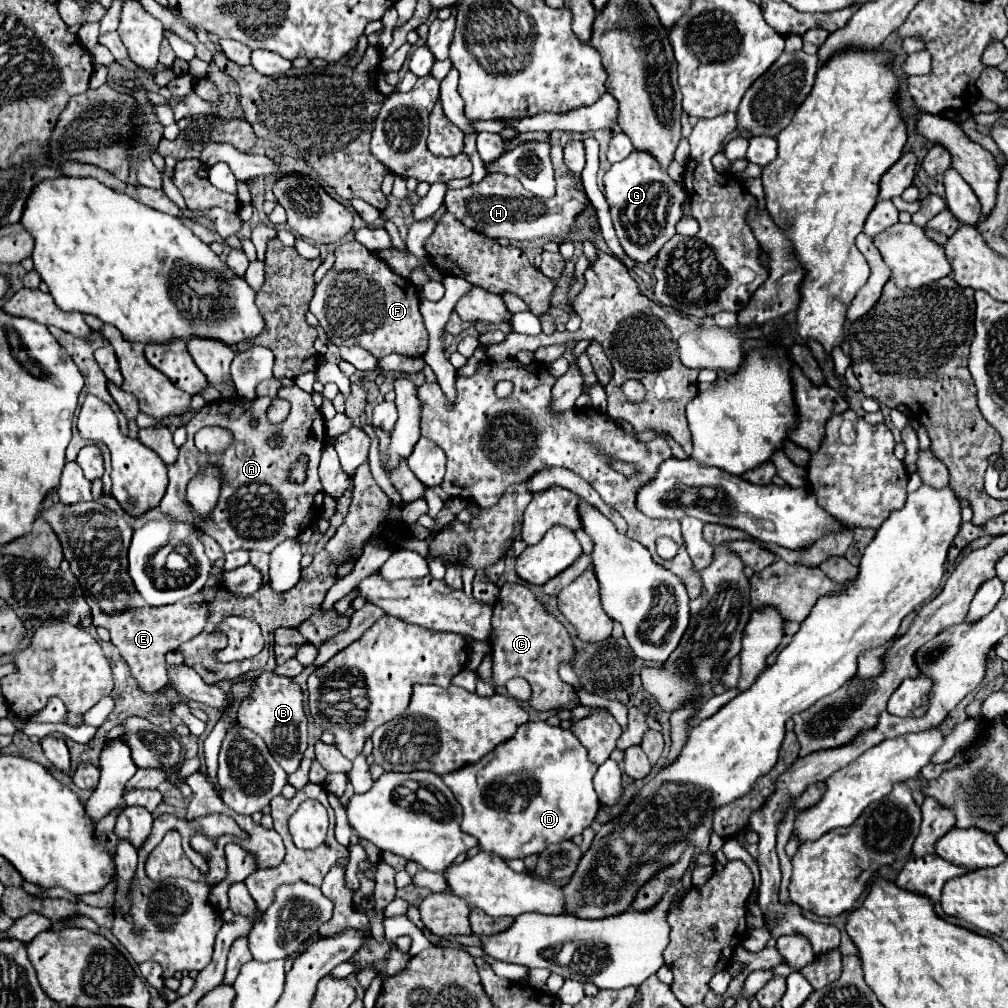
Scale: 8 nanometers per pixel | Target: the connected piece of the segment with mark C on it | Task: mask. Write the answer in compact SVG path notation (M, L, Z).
M504 584L500 588L500 596L496 600L494 606L494 616L492 616L492 636L490 636L490 644L492 644L492 670L494 670L494 682L496 686L506 684L510 678L524 678L530 682L532 686L532 708L536 710L554 710L558 706L562 708L570 708L574 706L574 688L566 682L560 680L558 676L558 666L562 662L572 664L574 662L574 646L572 640L566 632L566 628L552 616L546 612L546 608L532 596L532 592L522 586L522 584Z

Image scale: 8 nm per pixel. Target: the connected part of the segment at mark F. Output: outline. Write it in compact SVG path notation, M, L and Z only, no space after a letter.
M352 240L346 244L340 244L336 250L336 262L334 266L326 272L324 280L318 282L314 290L314 298L310 302L310 312L318 318L320 326L328 334L328 338L336 346L362 346L368 350L372 356L382 358L386 354L404 354L418 358L428 350L428 332L422 322L420 310L418 310L418 298L416 298L416 288L412 282L406 282L398 274L390 270L386 262L370 254L360 242Z

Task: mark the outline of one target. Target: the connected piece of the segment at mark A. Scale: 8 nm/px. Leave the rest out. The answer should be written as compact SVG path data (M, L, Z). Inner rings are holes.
M298 386L280 388L278 396L290 402L290 414L288 418L276 426L270 424L266 418L266 412L272 404L272 398L258 398L252 404L246 404L238 398L230 400L218 400L212 404L206 404L200 412L192 416L188 422L188 440L180 448L178 460L174 466L168 466L168 490L160 502L160 510L168 512L172 516L178 516L180 520L190 518L190 506L184 504L186 484L206 466L206 464L218 464L222 468L222 494L220 500L212 512L210 522L204 526L206 534L212 536L224 552L234 550L260 550L260 552L272 552L282 540L298 538L300 532L310 528L314 520L320 516L324 502L324 490L318 478L318 464L322 450L326 446L326 422L322 412L312 402L312 396ZM258 418L258 426L252 426L250 420ZM204 426L220 426L232 432L234 440L232 444L218 454L202 454L194 446L194 434ZM272 434L280 434L282 440L278 446L270 446L268 438ZM308 454L308 476L304 484L294 484L288 478L290 466L298 460L298 456Z

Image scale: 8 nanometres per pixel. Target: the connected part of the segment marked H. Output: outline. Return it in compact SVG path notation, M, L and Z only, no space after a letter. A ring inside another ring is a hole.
M552 146L550 150L554 178L556 178L556 194L554 198L538 198L532 192L524 190L524 186L506 174L486 174L486 178L476 186L466 186L460 190L450 190L444 198L444 208L454 214L466 228L478 230L480 234L498 240L508 238L510 242L534 240L534 238L556 238L568 232L576 214L580 214L586 206L590 206L588 196L574 186L574 178L570 170L566 170L562 162L562 146Z

